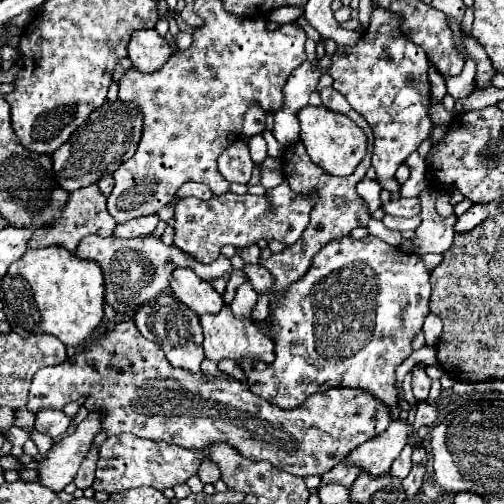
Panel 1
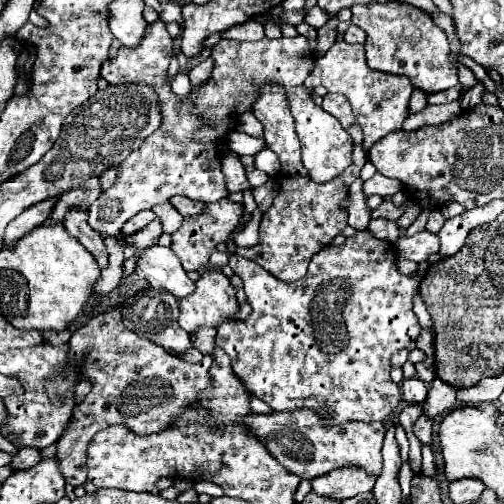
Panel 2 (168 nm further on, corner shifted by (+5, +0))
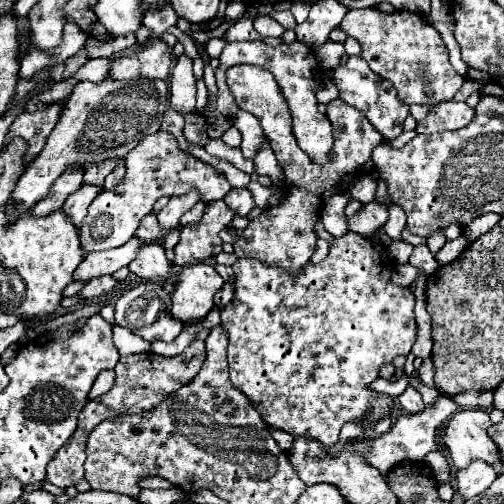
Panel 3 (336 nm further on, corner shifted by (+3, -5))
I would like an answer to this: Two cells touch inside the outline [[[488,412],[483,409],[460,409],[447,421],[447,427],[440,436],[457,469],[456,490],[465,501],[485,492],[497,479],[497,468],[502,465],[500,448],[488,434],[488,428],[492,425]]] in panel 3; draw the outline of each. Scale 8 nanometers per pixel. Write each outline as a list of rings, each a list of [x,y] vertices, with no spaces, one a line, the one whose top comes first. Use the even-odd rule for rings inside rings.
[[[460,409],[447,421],[440,438],[456,469],[465,469],[475,460],[496,468],[502,465],[500,448],[488,434],[492,425],[488,412],[483,409]]]
[[[481,460],[470,462],[467,468],[457,469],[456,473],[456,490],[465,501],[485,492],[498,476],[496,467]]]

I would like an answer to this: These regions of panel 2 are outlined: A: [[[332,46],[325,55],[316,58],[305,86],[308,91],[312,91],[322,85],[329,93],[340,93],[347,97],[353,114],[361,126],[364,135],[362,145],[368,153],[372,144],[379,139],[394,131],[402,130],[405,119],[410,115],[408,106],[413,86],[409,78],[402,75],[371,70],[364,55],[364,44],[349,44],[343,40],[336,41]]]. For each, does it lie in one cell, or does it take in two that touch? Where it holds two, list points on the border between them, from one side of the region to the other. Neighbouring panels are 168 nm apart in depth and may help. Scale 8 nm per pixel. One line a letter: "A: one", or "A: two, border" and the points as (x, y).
A: one

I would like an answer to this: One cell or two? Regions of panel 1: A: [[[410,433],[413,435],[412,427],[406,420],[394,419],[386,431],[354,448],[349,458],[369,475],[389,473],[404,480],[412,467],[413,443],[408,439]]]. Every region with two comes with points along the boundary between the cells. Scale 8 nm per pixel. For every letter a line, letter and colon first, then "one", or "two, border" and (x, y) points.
A: two, border (411, 442), (400, 451), (391, 463), (389, 472)

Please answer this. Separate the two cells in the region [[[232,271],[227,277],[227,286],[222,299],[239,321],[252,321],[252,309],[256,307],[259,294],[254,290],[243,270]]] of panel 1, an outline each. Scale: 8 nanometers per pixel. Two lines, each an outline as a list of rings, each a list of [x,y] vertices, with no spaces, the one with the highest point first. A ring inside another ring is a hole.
[[[233,269],[233,272],[227,277],[227,286],[225,292],[222,295],[225,304],[231,305],[231,302],[234,300],[236,295],[237,288],[242,285],[244,282],[248,282],[248,276],[241,269]]]
[[[249,281],[240,285],[234,300],[229,305],[234,317],[239,321],[252,321],[252,309],[256,307],[258,296],[258,292]]]

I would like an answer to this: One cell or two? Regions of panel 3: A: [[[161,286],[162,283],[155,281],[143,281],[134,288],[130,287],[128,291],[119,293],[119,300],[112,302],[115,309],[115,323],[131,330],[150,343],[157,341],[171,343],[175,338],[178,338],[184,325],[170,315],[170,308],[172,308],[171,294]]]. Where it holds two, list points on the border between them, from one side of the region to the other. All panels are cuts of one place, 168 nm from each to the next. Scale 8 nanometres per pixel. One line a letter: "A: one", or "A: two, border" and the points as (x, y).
A: one

